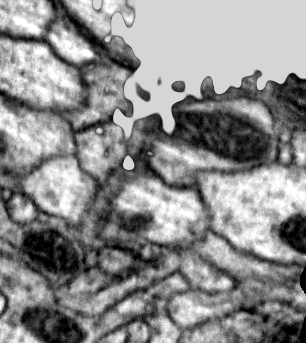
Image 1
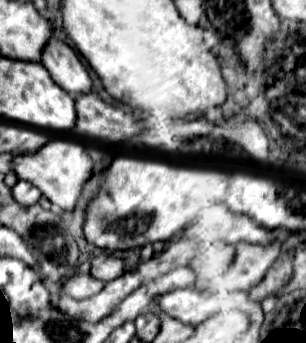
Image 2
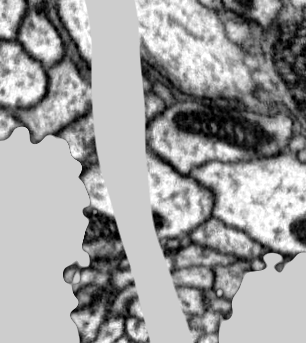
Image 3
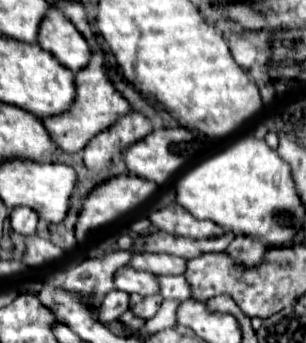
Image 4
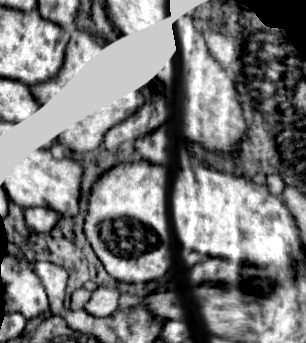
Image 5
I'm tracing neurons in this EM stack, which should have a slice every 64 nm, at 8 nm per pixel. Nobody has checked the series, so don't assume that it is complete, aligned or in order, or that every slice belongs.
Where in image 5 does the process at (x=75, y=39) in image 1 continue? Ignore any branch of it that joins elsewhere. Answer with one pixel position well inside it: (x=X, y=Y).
(x=56, y=1)

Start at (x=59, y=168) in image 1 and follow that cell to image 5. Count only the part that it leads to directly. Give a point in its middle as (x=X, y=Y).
(x=31, y=178)

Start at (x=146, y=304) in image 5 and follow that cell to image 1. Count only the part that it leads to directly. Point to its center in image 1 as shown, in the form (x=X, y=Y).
(x=189, y=309)

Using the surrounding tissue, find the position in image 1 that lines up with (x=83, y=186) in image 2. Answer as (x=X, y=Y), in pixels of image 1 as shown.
(x=79, y=194)

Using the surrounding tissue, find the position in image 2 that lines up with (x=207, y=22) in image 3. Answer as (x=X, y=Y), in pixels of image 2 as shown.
(x=193, y=37)

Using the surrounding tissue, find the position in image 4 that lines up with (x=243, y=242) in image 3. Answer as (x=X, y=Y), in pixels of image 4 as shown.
(x=216, y=232)

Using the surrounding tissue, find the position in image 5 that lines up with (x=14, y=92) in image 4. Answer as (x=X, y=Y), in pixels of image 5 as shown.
(x=15, y=66)

